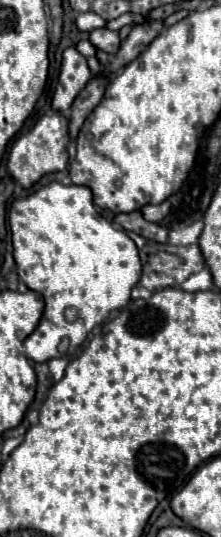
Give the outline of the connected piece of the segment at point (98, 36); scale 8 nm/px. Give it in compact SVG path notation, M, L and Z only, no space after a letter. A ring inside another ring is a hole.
M100 28L100 30L90 32L90 42L96 48L100 48L100 50L104 50L108 54L116 54L116 50L120 46L120 36L118 36L118 32L112 32L108 28Z

